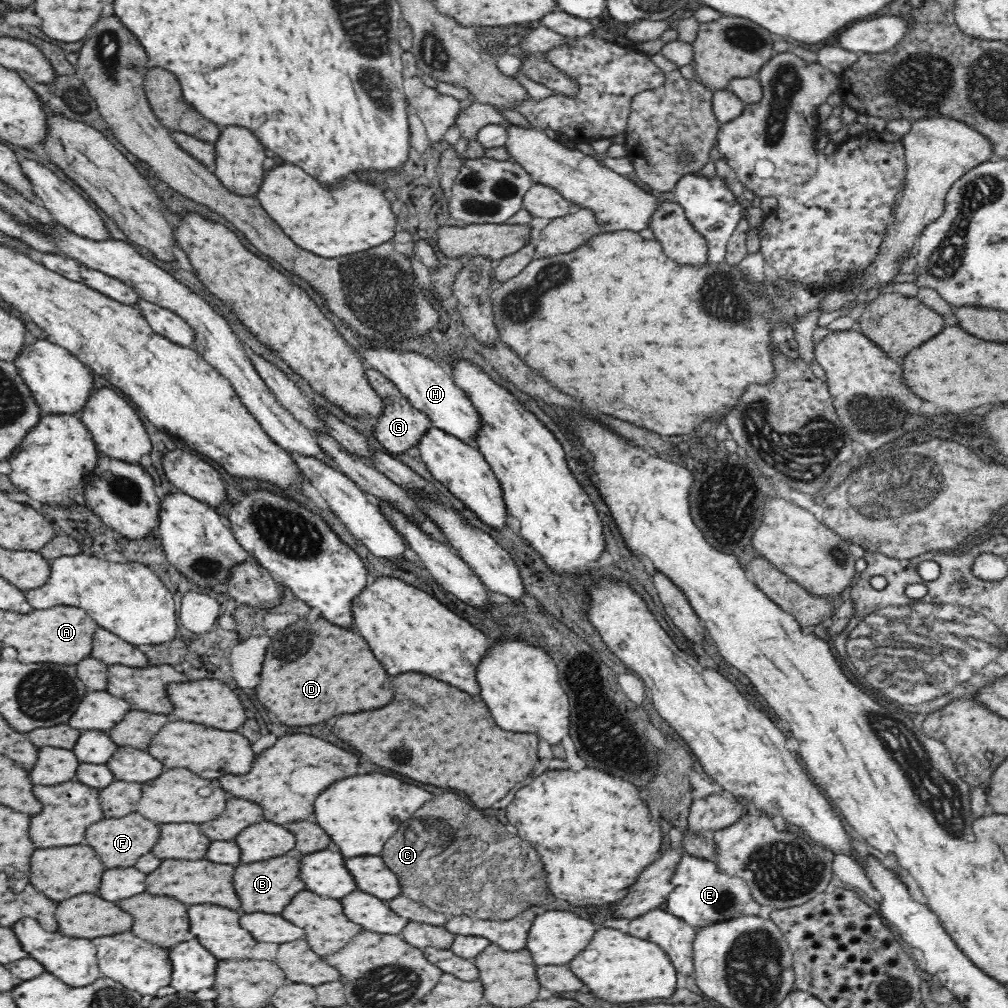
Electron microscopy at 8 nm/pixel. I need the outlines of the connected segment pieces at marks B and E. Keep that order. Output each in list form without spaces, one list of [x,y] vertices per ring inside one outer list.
[[[278,856],[272,860],[264,860],[260,864],[240,864],[234,870],[234,888],[242,900],[244,912],[272,912],[280,914],[296,892],[304,888],[300,880],[300,856]]]
[[[684,852],[672,875],[671,883],[674,888],[667,896],[666,910],[696,930],[713,921],[760,914],[760,904],[752,898],[748,885],[740,877],[720,870],[715,861],[704,857]]]

